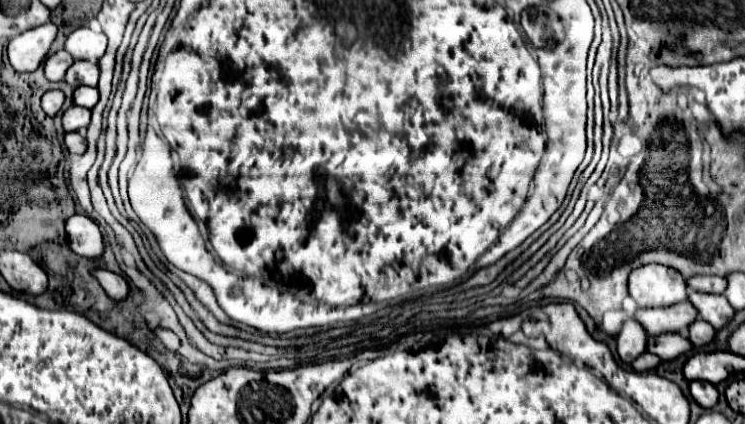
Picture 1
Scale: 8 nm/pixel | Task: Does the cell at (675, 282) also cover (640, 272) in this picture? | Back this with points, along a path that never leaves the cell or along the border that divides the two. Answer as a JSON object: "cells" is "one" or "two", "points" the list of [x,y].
{"cells":"one","points":[[659,284]]}

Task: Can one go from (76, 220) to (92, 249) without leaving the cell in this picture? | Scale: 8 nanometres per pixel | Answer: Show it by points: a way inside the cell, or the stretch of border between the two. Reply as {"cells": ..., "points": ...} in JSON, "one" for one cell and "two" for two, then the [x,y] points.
{"cells":"one","points":[[85,235]]}

